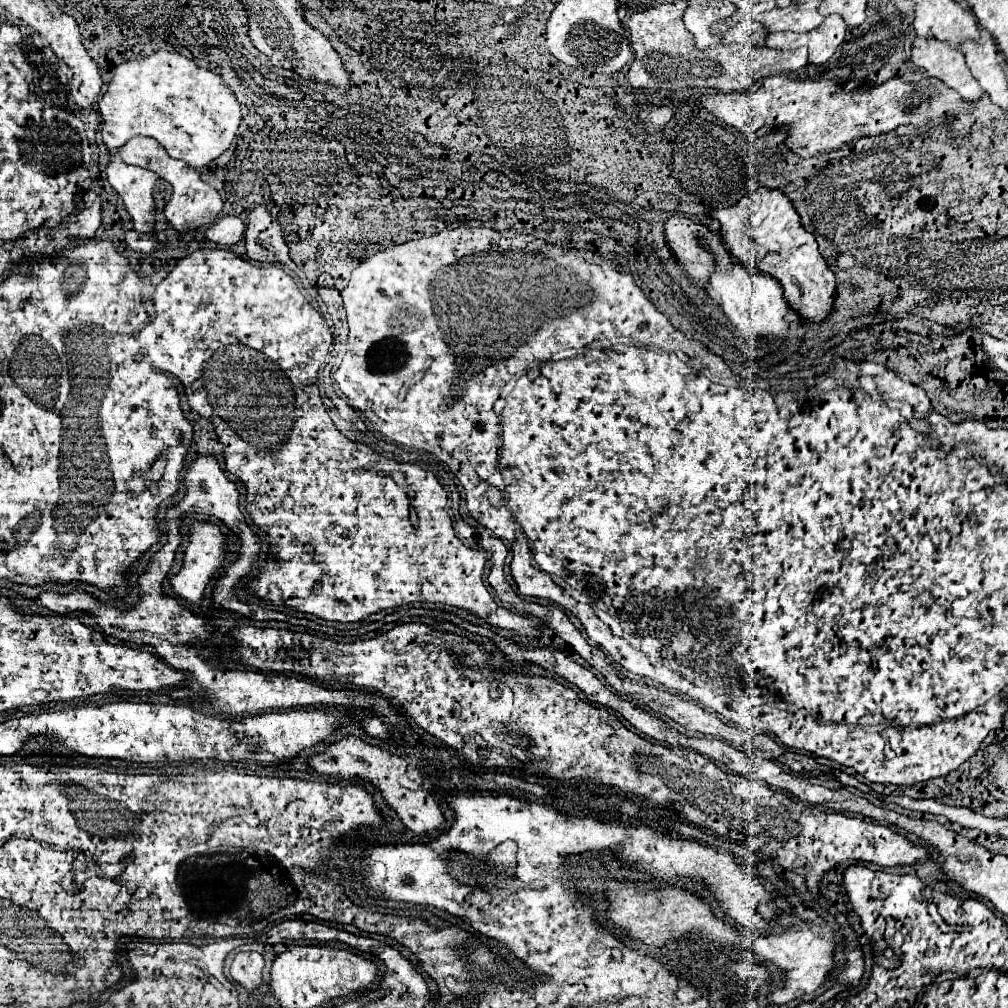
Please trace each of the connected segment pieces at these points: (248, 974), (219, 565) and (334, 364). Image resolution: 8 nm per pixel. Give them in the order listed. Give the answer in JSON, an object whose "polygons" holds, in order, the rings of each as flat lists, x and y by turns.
{"polygons":[[[240,952,232,962,230,974,246,990,256,990,264,982,262,968,264,968,264,958,258,952]],[[202,524,202,526,194,526,192,532,190,532,190,544,186,546,186,552,184,552,184,566,182,570,172,578,172,588,178,596,198,604,204,596,204,588,216,580,224,570,226,566,226,552,222,552,222,546,224,546,224,540,226,536,220,532,218,526,214,524]],[[314,293,309,298,310,306,318,310,318,314,324,318,326,326,330,328,332,332,332,346,330,346,330,352,326,354,324,362,320,364,318,368,318,392,320,392,320,398,322,398,322,404,330,416,330,420,334,422,336,430,340,434,344,434,348,440,352,442,362,442,362,433,368,432,363,421,358,417,354,410,349,406,348,402,341,399,334,391,333,373,339,367,339,361,336,360,336,356,340,349,340,338,337,333,337,329,333,326,331,316,328,313,328,309,320,296]]]}

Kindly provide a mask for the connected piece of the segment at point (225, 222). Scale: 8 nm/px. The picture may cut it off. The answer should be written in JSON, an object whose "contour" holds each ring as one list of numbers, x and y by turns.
{"contour":[[222,216,204,234,206,234,206,240,210,240,214,244,232,246,232,244,236,244,242,238,244,224,236,216]]}

